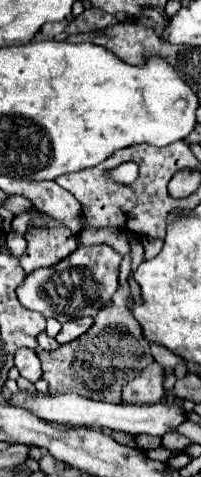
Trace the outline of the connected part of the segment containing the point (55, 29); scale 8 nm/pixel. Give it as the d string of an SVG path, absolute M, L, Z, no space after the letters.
M62 20L62 22L52 22L52 24L44 24L44 26L42 26L42 36L54 38L54 36L58 36L60 32L64 32L66 26L68 26L66 20Z

